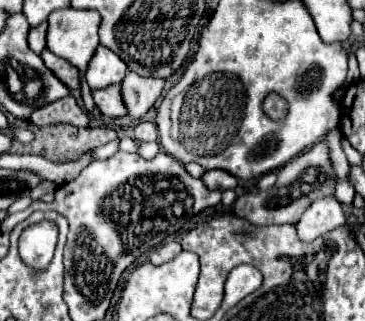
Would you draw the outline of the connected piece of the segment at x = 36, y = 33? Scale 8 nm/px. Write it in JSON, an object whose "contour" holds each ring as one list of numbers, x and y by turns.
{"contour":[[47,22,39,24,37,28,31,28,29,32,29,48,35,52,35,54,41,54,45,48,47,48]]}

